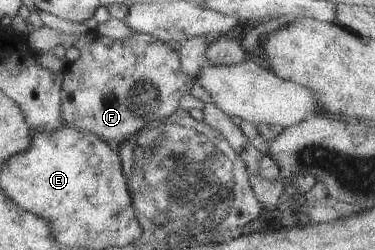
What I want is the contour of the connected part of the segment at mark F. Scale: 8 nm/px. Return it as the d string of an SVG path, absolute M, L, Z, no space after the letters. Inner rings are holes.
M43 26L33 30L33 32L27 34L25 38L27 39L29 47L41 52L49 51L58 45L63 45L66 49L69 47L77 47L77 49L80 49L80 56L72 64L70 64L69 68L64 72L61 90L61 117L63 117L63 121L65 121L67 126L77 128L79 131L89 131L89 133L97 135L97 137L100 137L103 141L106 141L110 146L112 146L113 149L116 150L117 147L119 147L123 141L127 141L127 139L129 139L129 137L131 137L137 129L143 129L143 127L145 127L145 125L147 125L150 121L164 120L165 117L173 115L173 113L180 108L179 99L181 99L183 95L190 93L189 91L191 91L195 81L195 78L191 77L191 75L183 73L183 69L181 69L180 51L171 49L165 42L160 39L152 38L148 34L145 35L136 33L135 35L131 35L131 37L127 37L127 39L119 39L119 41L117 41L117 39L109 39L109 37L101 36L95 30L91 30L83 34L73 33L70 35L47 26Z

